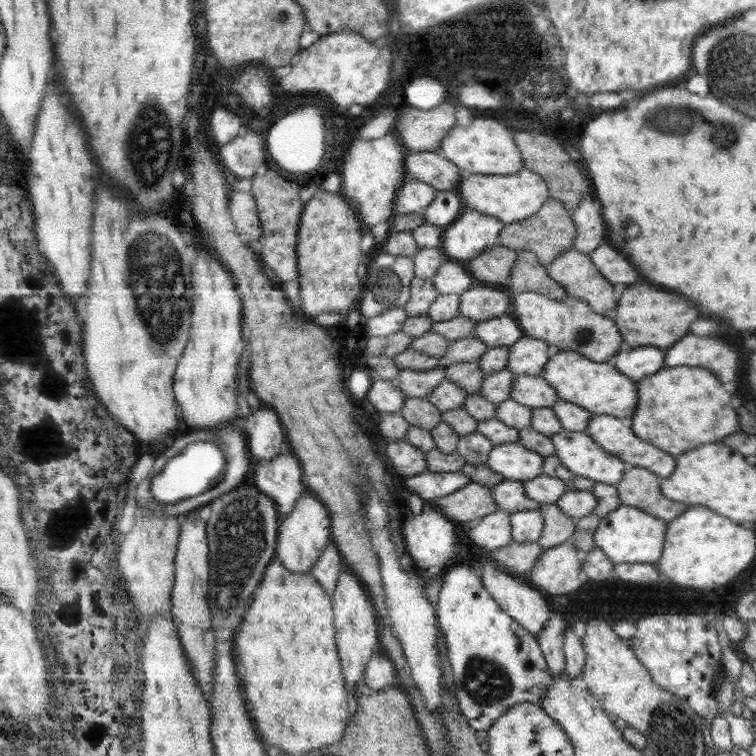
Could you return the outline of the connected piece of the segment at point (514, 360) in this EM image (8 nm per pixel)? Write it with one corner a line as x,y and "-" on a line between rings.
523,336
509,346
506,367
518,375
540,375
552,351
549,344
543,340

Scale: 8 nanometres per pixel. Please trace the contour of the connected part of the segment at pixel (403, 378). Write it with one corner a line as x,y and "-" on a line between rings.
438,366
426,371
402,369
394,381
406,399
427,398
445,379
445,367

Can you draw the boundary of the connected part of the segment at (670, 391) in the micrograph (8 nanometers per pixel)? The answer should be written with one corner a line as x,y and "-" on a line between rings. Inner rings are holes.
664,366
637,384
638,406
628,421
632,424
632,432
667,454
678,456
698,446
721,443
725,436
740,430
732,402
736,400
736,394
724,390
720,379
712,372
702,368

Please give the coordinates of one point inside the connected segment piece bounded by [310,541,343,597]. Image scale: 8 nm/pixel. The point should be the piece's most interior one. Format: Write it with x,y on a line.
326,571

